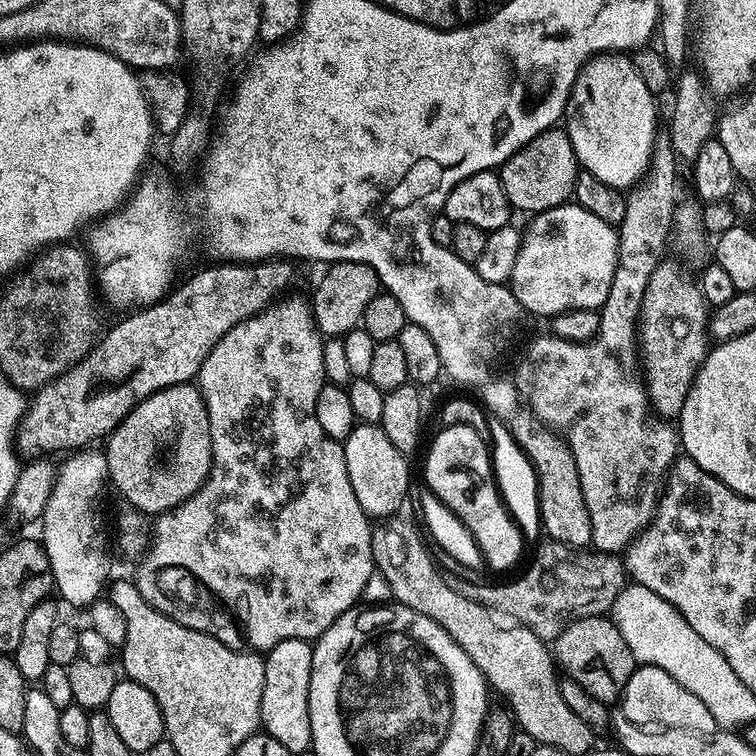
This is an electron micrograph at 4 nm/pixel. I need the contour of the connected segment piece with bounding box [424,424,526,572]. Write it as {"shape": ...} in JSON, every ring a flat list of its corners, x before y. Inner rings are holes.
{"shape":[[450,424,439,429,424,464,424,484,461,519,483,555,483,563,496,572,512,568,524,552,526,539,512,519,497,488,489,445,470,426]]}

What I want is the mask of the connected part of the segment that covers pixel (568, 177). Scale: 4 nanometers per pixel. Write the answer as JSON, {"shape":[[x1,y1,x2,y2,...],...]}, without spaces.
{"shape":[[549,130,538,134,529,144,501,164,498,175,508,203,517,213,535,214,557,208,573,199,578,165,567,131]]}

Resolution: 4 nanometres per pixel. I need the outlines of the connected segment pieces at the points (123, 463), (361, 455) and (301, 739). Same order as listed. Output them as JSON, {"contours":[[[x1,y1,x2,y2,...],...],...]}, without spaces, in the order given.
{"contours":[[[195,383,172,385,166,389,160,389,152,396,148,396,139,401,133,410,124,418,123,421,107,437,106,455,108,458,108,480,125,496,127,503,133,508,145,514,159,514,171,512,180,504,185,504,190,497,199,491,200,487,208,481,208,475,212,473,212,438,210,436,210,418,206,410,206,402,202,398,199,387]],[[357,423,342,443,350,486,354,486,354,498,358,498,358,506,362,506,369,518,395,517,408,496,409,457,396,449,379,424]],[[287,640,267,649,264,656,266,682,262,686,260,723,290,754,307,753,312,746,310,734,310,666,312,644,307,640]]]}

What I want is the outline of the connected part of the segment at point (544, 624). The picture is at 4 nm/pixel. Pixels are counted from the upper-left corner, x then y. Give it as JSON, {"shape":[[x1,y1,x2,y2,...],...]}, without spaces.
{"shape":[[545,539,543,543,535,545,537,546,536,557,533,558,532,565,525,570,524,576,510,581,509,584,479,584,476,580,456,576,451,577,452,588,458,590,462,598,470,598,479,604,485,604,491,608,497,608,500,612,510,614,510,618,534,630,534,634,538,634,538,638,545,642,556,641,558,634,562,634,562,630,566,630,566,626,570,626,575,620,611,613,614,602,626,587,625,561,616,554,568,548,565,544,559,544,557,540]]}

